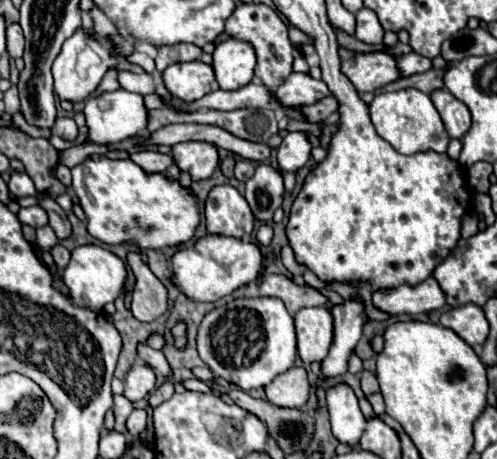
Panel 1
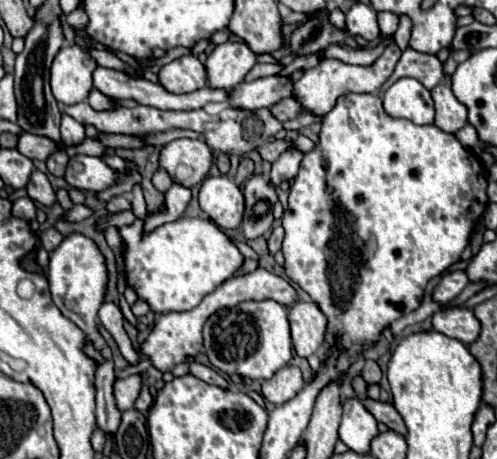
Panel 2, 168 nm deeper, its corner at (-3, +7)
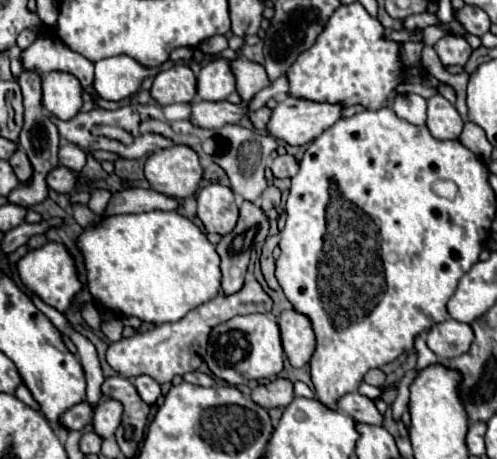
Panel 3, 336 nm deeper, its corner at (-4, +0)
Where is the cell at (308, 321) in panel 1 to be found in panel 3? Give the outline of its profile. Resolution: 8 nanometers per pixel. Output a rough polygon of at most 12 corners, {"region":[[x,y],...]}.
{"region":[[282,311],[278,325],[292,367],[304,367],[316,333],[304,313]]}

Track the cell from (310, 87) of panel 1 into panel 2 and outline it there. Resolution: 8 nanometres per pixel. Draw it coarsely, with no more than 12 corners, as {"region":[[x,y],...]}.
{"region":[[281,76],[241,82],[229,90],[229,104],[259,110],[291,96]]}

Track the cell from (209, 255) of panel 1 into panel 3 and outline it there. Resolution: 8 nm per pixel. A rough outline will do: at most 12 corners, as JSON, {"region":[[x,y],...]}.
{"region":[[176,211],[82,233],[90,293],[176,323],[222,289],[220,255]]}

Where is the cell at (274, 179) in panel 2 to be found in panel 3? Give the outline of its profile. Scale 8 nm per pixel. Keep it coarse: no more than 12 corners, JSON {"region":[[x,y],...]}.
{"region":[[268,185],[262,193],[262,207],[270,211],[280,205],[280,189]]}

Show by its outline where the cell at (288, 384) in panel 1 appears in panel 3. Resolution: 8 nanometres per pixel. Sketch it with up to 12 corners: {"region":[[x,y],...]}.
{"region":[[272,379],[252,391],[264,407],[284,409],[294,399],[290,379]]}

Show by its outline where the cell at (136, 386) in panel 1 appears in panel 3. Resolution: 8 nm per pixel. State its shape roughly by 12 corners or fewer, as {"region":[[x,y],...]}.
{"region":[[104,399],[94,415],[94,431],[112,437],[124,407],[116,399]]}

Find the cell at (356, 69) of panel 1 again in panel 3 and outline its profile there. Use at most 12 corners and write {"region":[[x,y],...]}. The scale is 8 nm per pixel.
{"region":[[288,95],[268,129],[288,145],[306,145],[342,117],[342,103]]}

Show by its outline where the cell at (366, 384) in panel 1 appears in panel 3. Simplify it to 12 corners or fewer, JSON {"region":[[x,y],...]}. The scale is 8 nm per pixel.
{"region":[[370,369],[364,381],[374,387],[382,387],[386,375],[380,369]]}

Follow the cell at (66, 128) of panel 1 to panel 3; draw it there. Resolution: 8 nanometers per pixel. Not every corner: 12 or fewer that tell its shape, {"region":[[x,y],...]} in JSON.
{"region":[[70,141],[60,145],[60,163],[82,171],[86,151]]}

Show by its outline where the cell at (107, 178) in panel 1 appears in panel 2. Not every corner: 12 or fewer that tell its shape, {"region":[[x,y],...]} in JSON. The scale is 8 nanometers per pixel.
{"region":[[71,156],[63,178],[101,192],[119,174],[97,156]]}

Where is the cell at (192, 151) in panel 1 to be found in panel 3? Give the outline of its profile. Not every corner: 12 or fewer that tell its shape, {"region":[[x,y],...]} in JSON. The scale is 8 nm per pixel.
{"region":[[176,145],[150,155],[154,191],[186,199],[204,169],[196,151]]}

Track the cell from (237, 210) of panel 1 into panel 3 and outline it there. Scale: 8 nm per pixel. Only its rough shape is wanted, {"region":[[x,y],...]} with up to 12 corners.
{"region":[[210,183],[196,195],[208,233],[228,235],[238,221],[230,187]]}

